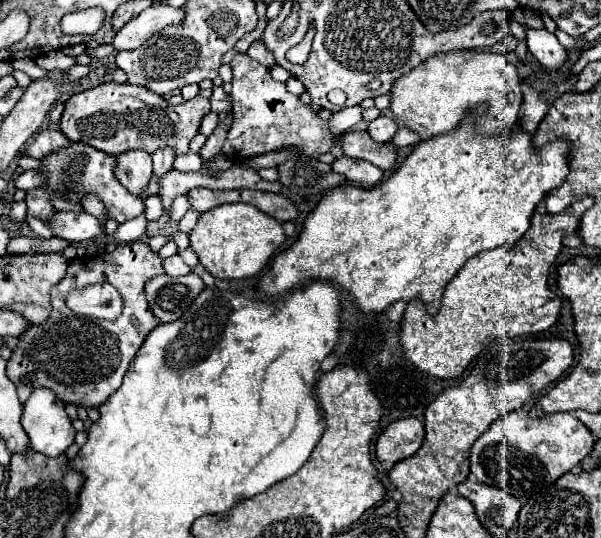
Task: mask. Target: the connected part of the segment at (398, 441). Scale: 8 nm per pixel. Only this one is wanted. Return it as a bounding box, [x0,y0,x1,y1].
[376,417,424,463]

